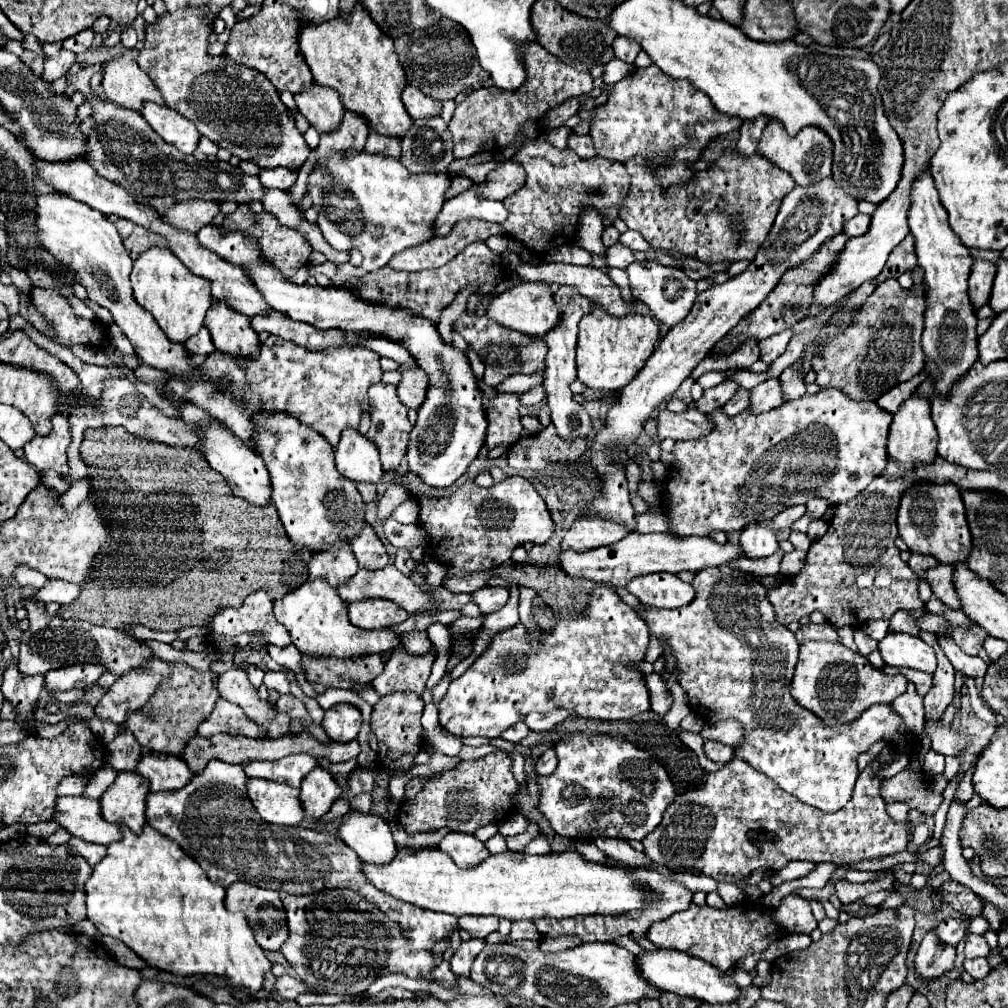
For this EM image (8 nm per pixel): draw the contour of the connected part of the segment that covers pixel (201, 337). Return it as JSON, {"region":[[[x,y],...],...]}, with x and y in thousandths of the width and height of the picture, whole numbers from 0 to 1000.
{"region":[[[199,325],[195,333],[189,333],[189,335],[184,339],[184,345],[186,345],[189,351],[201,351],[201,353],[205,353],[205,351],[209,351],[209,349],[213,347],[213,343],[211,343],[211,339],[209,339],[209,333],[207,333],[207,329],[205,329],[203,325]]]}

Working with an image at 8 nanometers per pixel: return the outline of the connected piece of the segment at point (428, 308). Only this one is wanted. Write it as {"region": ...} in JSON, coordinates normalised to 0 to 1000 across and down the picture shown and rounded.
{"region":[[[481,240],[465,242],[457,252],[453,252],[445,262],[432,266],[432,268],[418,268],[418,270],[396,270],[390,266],[378,266],[372,270],[364,270],[354,276],[348,290],[352,290],[358,298],[368,302],[382,302],[386,306],[404,306],[410,313],[420,313],[430,321],[436,321],[436,313],[439,306],[443,306],[453,290],[463,284],[479,284],[479,282],[493,282],[507,274],[505,266],[499,262],[497,254],[487,250]]]}

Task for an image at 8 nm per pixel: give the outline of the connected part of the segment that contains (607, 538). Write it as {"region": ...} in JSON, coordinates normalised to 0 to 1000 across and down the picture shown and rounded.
{"region":[[[576,512],[563,526],[557,536],[557,546],[582,548],[586,544],[604,542],[622,532],[622,524],[608,516],[600,516],[596,512]]]}

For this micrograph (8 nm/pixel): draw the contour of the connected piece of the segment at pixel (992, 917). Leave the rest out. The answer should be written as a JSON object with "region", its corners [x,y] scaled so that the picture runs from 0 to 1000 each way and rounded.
{"region":[[[977,895],[977,903],[975,903],[975,911],[983,917],[983,923],[989,923],[991,919],[993,919],[993,909],[991,909],[991,905],[983,899],[983,897],[979,897]]]}

